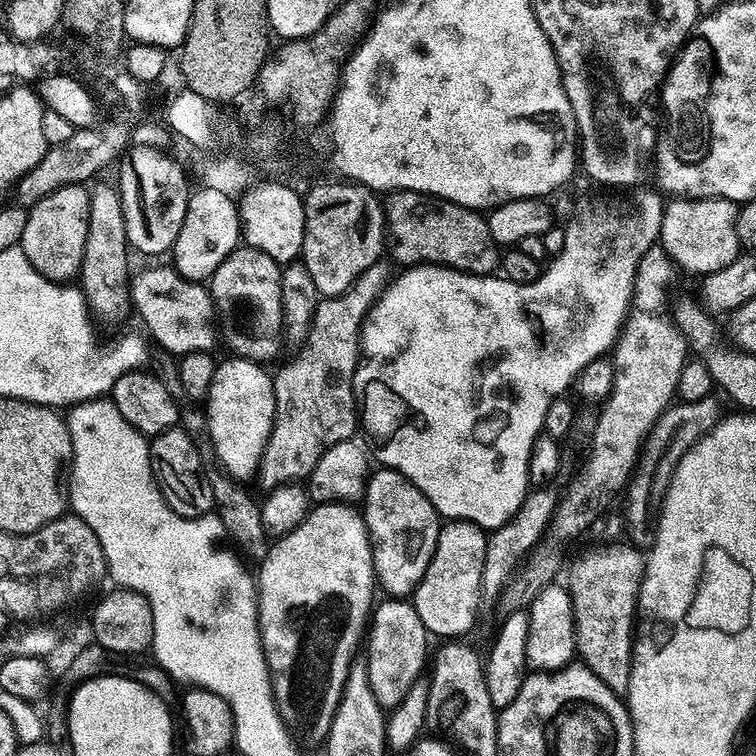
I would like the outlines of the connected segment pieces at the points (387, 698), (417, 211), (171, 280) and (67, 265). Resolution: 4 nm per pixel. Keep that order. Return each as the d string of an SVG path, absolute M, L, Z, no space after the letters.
M384 598L384 601L377 603L375 605L374 611L370 616L370 627L366 632L366 646L368 642L368 653L366 653L366 659L368 662L368 677L370 678L370 690L374 694L374 698L379 702L381 708L385 710L392 710L396 705L398 705L403 700L403 696L410 690L414 681L422 676L425 671L424 659L427 658L428 654L430 656L430 648L428 652L428 640L430 641L430 633L428 627L422 622L422 618L418 618L415 607L407 599L404 598Z
M394 192L386 200L386 236L390 241L391 259L400 266L438 264L441 268L454 268L472 276L491 276L497 271L501 249L490 234L487 219L479 211L425 196L423 192Z
M152 266L133 273L128 287L129 303L140 316L151 336L172 356L186 353L212 352L218 336L218 313L211 291L201 282L186 279L179 271L166 266Z
M83 183L64 184L27 209L26 226L19 248L42 275L72 278L79 273L86 246L88 225L88 188Z

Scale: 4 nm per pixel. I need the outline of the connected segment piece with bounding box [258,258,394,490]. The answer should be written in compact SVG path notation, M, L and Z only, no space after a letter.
M381 258L370 266L370 270L362 270L360 275L345 292L337 296L321 299L314 310L312 325L304 343L295 349L296 357L284 365L272 376L272 385L276 395L276 413L272 423L272 433L264 447L260 459L258 481L264 490L280 487L281 484L295 484L303 481L314 470L318 458L326 454L330 446L343 440L351 440L358 432L358 401L352 391L356 365L362 359L360 351L360 334L364 330L364 320L368 311L376 305L376 300L388 289L394 279L394 264L391 259Z

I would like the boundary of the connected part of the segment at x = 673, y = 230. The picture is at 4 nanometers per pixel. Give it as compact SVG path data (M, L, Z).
M721 197L672 198L667 201L659 243L681 269L709 274L734 263L742 252L736 233L737 205Z

